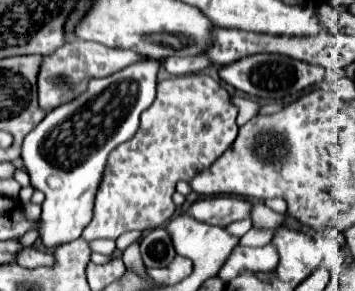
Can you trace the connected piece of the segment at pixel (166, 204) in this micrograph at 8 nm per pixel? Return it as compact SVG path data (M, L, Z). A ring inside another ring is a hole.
M193 74L193 76L183 76L183 78L169 78L157 84L157 98L141 114L141 126L135 134L133 142L123 142L109 154L109 164L101 182L101 188L97 190L95 196L95 210L93 210L93 220L89 226L83 230L85 240L97 240L97 238L111 238L117 240L121 234L129 230L153 230L167 222L173 212L173 192L175 184L179 180L191 182L191 178L209 168L229 146L235 142L239 134L239 126L235 122L237 118L237 108L231 104L229 94L225 88L221 88L213 78Z

